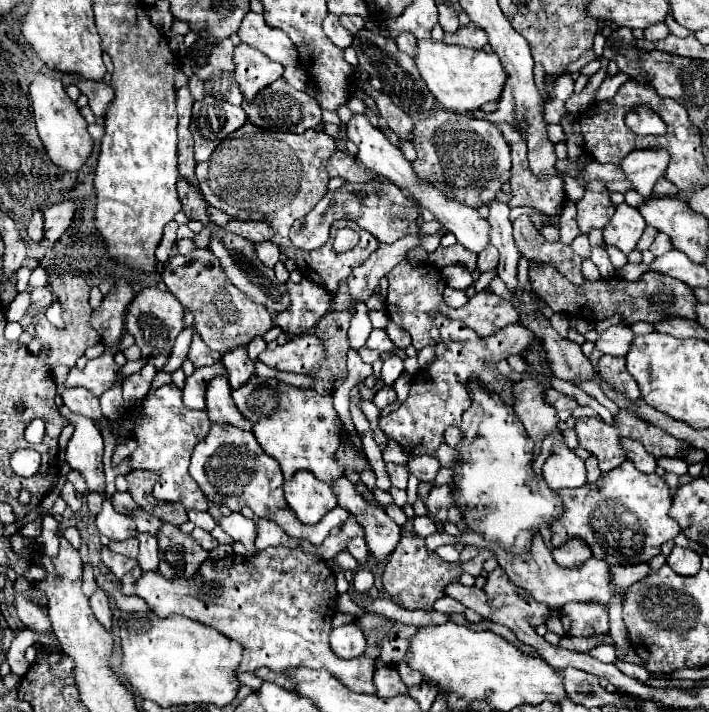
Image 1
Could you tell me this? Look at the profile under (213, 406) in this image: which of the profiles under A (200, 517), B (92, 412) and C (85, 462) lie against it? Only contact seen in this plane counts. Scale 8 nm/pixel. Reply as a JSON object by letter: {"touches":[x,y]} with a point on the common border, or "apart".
{"A":"apart","B":"apart","C":"apart"}

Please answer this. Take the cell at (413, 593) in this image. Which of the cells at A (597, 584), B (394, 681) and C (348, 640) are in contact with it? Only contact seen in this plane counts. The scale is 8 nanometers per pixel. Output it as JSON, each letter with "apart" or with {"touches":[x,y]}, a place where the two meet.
{"A":{"touches":[485,550]},"B":"apart","C":"apart"}

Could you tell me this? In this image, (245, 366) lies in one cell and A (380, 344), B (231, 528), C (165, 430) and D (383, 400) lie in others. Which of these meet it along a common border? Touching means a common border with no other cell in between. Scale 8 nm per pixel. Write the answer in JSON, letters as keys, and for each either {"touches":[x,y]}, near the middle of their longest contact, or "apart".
{"A":"apart","B":"apart","C":"apart","D":"apart"}

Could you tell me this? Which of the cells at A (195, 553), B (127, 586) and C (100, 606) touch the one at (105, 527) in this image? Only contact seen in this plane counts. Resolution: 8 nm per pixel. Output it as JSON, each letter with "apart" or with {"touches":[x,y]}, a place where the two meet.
{"A":"apart","B":"apart","C":"apart"}

